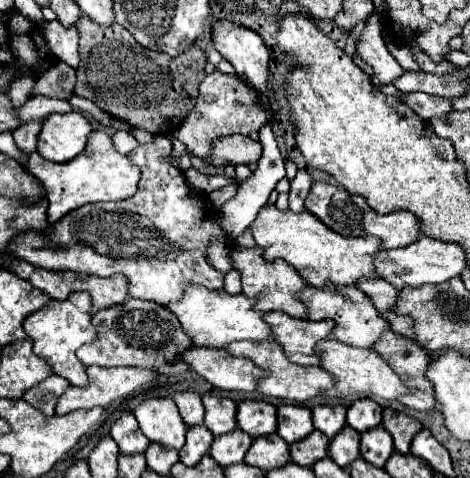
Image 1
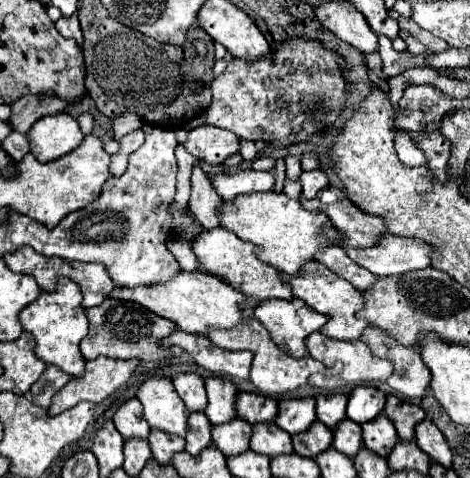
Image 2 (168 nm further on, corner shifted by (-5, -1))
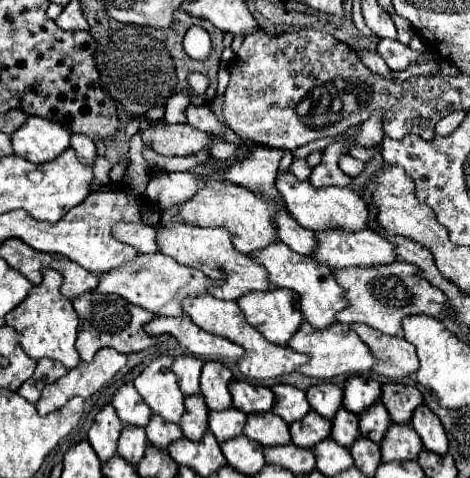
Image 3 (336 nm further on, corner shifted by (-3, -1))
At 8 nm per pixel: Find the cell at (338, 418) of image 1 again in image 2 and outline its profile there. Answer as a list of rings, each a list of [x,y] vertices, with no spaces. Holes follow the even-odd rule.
[[[320,393],[316,397],[316,417],[326,427],[334,429],[336,423],[346,417],[346,403],[348,397],[342,393]]]

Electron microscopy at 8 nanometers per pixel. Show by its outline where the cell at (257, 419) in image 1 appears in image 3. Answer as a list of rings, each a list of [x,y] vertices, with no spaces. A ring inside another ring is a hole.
[[[234,381],[230,385],[230,393],[232,393],[234,407],[240,409],[246,415],[250,415],[250,413],[266,413],[266,411],[270,411],[274,407],[272,391],[268,387],[262,387],[262,385]]]

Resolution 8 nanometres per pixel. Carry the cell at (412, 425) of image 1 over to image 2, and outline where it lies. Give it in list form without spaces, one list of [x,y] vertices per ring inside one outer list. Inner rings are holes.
[[[396,395],[388,397],[386,407],[384,407],[384,415],[394,423],[398,437],[404,441],[414,439],[414,427],[424,419],[424,411],[420,405],[402,401]]]

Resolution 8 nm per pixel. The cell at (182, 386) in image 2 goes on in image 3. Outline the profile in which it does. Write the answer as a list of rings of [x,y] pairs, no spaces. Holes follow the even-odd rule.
[[[180,355],[174,365],[172,371],[178,375],[178,383],[180,383],[180,391],[184,395],[198,395],[200,393],[200,369],[202,369],[202,361],[192,357],[192,355]]]

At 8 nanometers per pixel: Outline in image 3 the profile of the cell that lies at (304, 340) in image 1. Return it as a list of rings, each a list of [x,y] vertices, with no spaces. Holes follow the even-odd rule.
[[[288,289],[254,291],[252,295],[238,299],[238,305],[250,325],[254,325],[270,343],[282,347],[288,347],[292,335],[306,321],[296,303],[296,295]]]

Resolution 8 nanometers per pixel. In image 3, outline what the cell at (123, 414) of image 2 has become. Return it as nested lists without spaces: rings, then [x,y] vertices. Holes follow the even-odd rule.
[[[126,383],[116,391],[112,405],[114,405],[114,409],[116,409],[116,413],[124,425],[146,427],[150,417],[152,417],[150,407],[140,399],[140,395],[132,387],[132,383]]]

